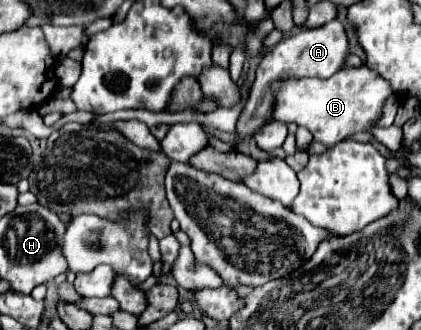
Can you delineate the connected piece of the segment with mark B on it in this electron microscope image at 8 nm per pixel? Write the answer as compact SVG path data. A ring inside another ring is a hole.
M344 67L342 71L334 73L328 79L290 79L290 81L278 83L278 85L274 85L274 93L276 93L274 119L308 127L314 135L314 141L320 141L322 145L332 149L336 143L344 141L346 137L376 127L378 119L382 117L384 103L394 91L392 91L390 83L370 67Z

